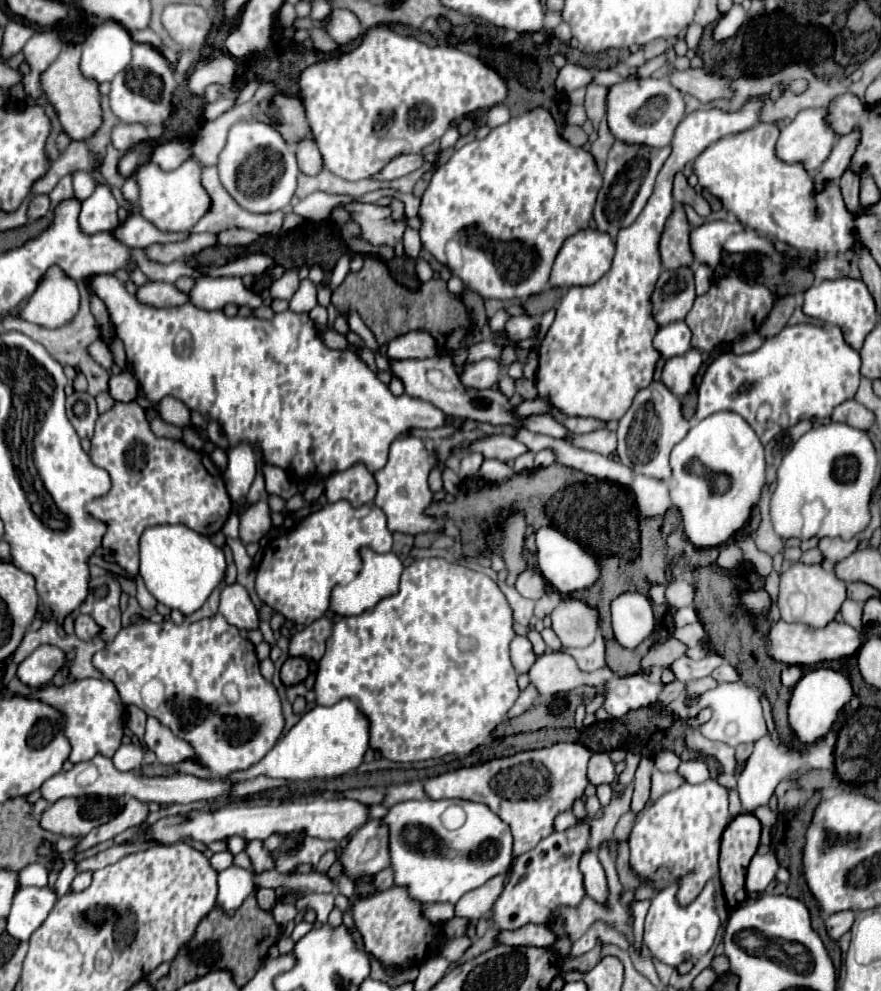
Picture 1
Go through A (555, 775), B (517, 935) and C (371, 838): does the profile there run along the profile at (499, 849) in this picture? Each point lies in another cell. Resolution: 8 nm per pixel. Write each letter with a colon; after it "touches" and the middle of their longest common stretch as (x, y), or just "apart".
A: touches (489, 808)
B: apart
C: touches (387, 841)

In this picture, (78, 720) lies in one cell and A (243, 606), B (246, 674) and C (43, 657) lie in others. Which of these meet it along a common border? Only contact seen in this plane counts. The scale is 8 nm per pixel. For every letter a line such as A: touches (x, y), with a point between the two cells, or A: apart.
A: apart
B: touches (116, 689)
C: touches (44, 683)

